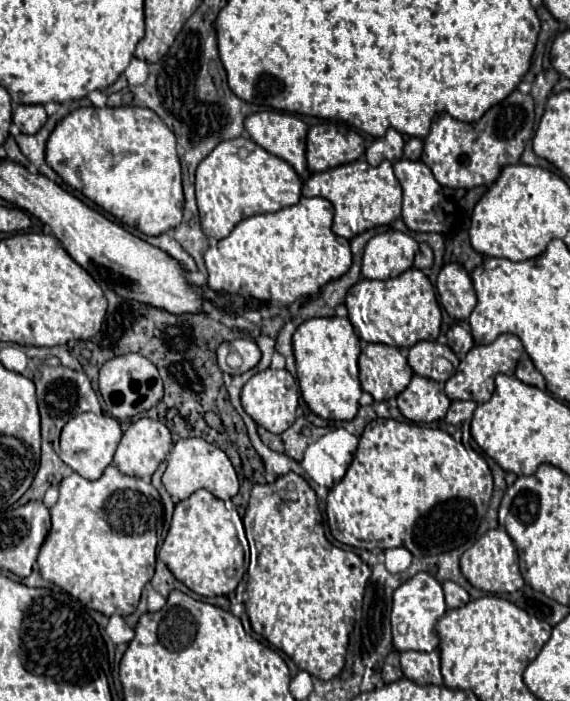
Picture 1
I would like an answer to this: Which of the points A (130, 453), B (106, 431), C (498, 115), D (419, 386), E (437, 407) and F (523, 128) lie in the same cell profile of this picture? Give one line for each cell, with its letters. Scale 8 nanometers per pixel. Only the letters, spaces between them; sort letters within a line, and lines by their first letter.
A
B
C F
D E

